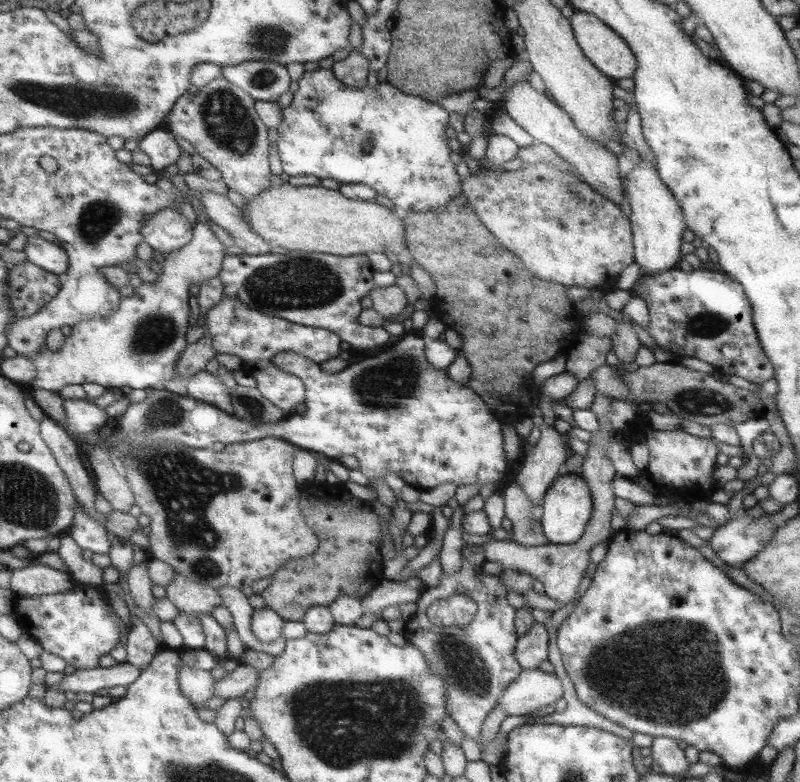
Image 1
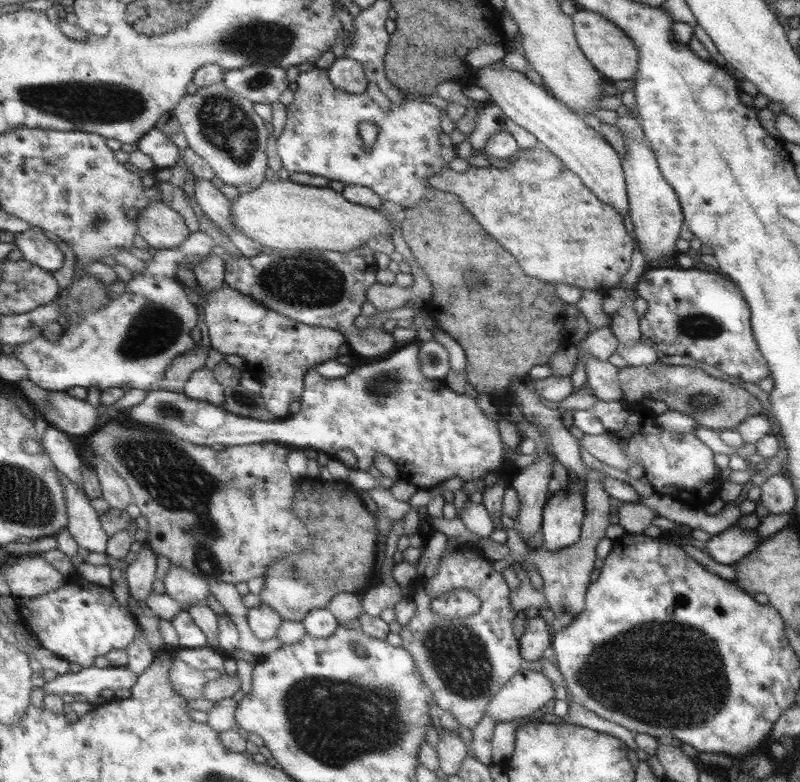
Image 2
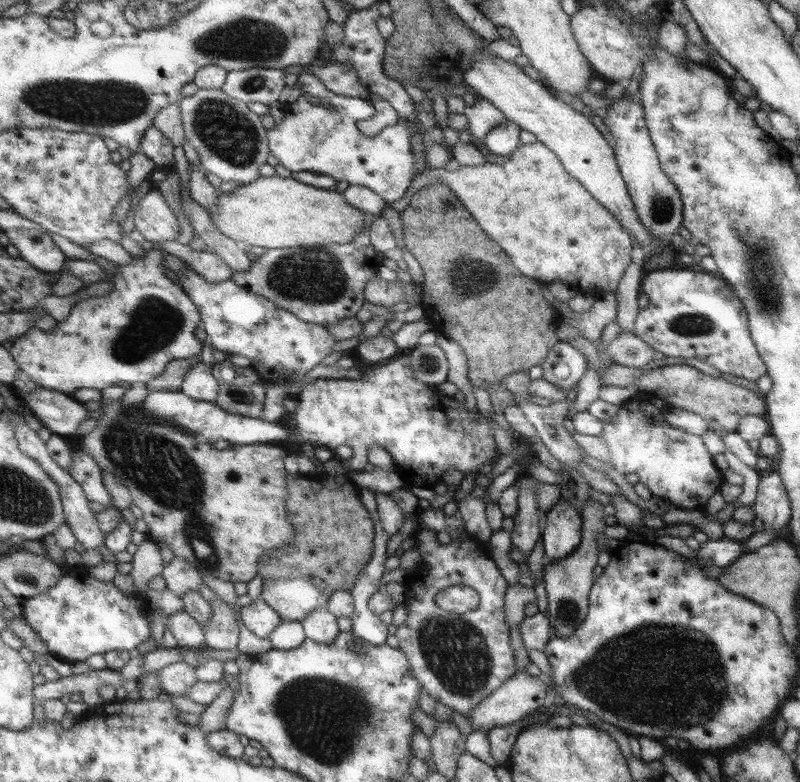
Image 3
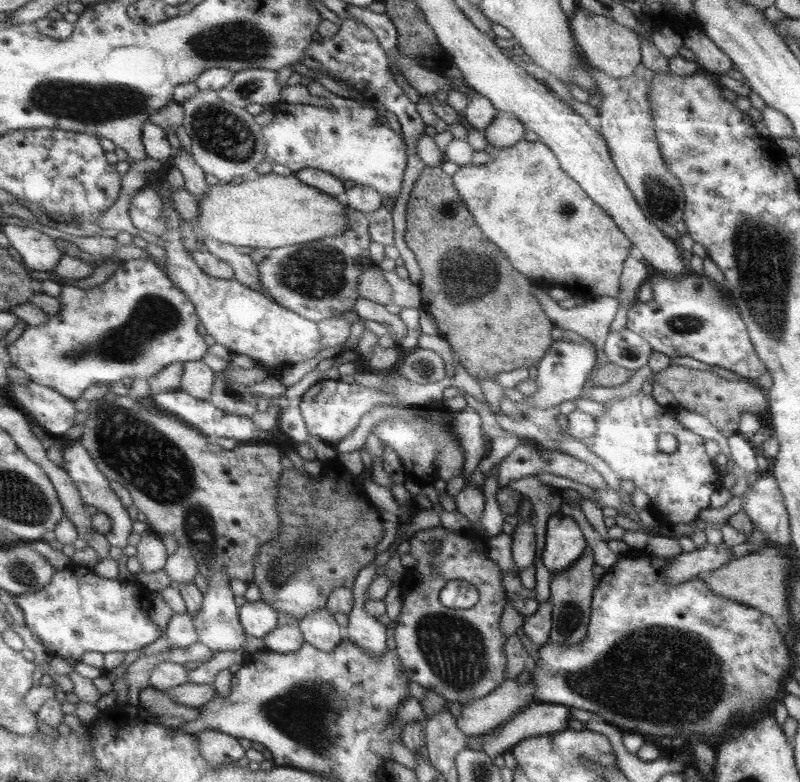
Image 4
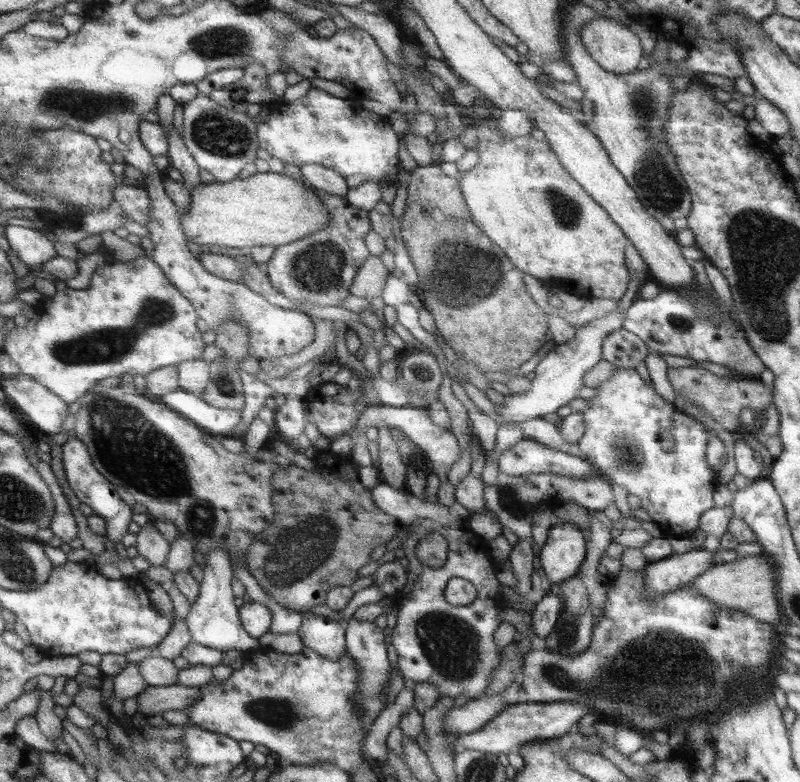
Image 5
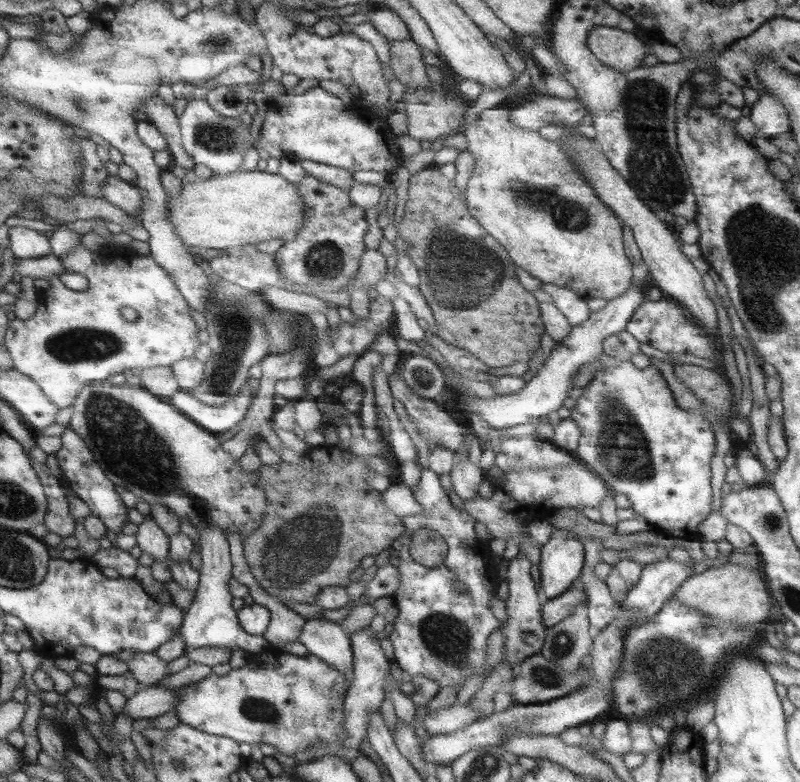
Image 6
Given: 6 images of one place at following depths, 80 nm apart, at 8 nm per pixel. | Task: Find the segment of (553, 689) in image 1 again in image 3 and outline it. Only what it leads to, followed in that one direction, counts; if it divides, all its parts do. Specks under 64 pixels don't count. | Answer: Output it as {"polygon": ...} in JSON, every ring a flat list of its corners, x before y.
{"polygon":[[525,669,513,673,497,690,494,690,476,708,469,712,467,720,471,730,491,730,499,726,509,726,519,721,522,717,534,712,546,704,548,682,541,676,531,676]]}

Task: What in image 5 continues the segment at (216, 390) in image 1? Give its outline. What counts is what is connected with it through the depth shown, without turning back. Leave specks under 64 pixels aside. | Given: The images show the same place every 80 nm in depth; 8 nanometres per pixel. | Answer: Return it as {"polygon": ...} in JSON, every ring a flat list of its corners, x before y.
{"polygon":[[203,359,184,360,176,364,178,389,200,397,209,381,208,361]]}

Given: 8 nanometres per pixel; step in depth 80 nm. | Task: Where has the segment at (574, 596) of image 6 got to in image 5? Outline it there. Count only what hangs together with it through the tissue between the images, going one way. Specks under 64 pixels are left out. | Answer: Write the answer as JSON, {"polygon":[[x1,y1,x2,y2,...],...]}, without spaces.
{"polygon":[[549,592,541,598,541,602,534,604,531,616,531,631,535,633,539,643,553,630,559,612,563,610,563,599]]}

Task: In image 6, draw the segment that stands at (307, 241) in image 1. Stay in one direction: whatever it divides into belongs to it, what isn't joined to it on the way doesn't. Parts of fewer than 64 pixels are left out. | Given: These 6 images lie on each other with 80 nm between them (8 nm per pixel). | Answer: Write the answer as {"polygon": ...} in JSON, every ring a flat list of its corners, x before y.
{"polygon":[[241,168,225,176,213,175,207,180,193,177,189,182,182,182,181,193,170,198,166,211,170,224,174,226,175,236,185,246,224,251,244,245,257,245,267,240,287,240,302,227,304,216,302,198,278,173,269,174,257,170,248,172]]}

